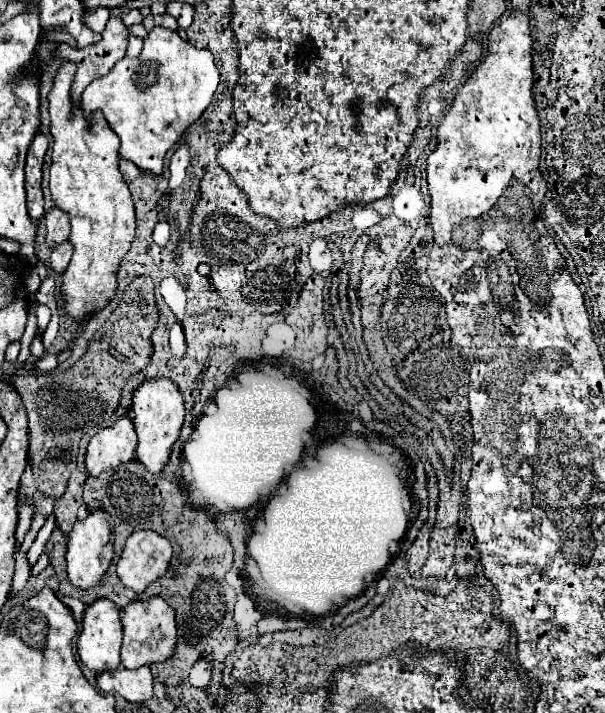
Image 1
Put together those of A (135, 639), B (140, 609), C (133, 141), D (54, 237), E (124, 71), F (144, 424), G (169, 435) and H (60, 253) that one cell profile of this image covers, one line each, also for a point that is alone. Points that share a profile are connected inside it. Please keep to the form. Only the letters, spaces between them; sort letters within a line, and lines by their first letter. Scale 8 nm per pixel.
A B
C E
D
F G
H

